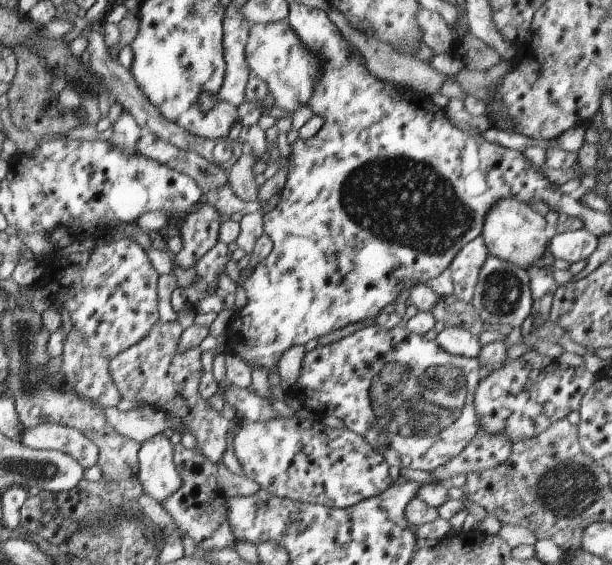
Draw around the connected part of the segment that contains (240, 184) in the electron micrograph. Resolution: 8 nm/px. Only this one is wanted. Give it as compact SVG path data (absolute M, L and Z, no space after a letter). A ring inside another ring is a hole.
M242 154L231 166L227 173L227 183L234 191L238 199L242 201L254 201L259 199L257 195L257 185L254 182L252 167L255 159L248 154Z

